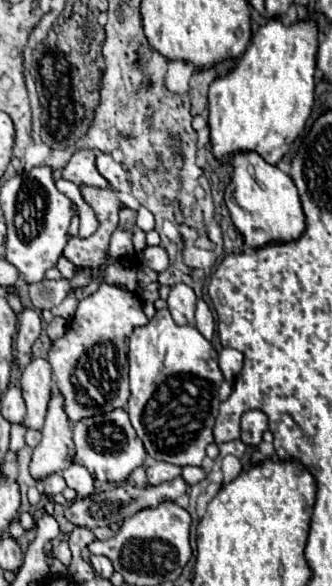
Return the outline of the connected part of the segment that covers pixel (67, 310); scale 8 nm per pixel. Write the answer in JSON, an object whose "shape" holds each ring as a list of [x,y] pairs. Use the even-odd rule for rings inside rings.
{"shape":[[[73,294],[68,295],[57,307],[51,312],[54,316],[61,316],[66,320],[71,320],[75,314],[78,300]]]}

